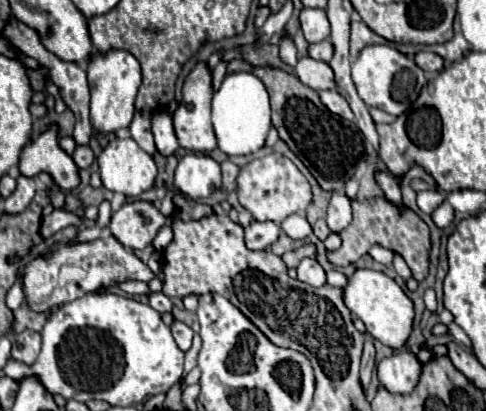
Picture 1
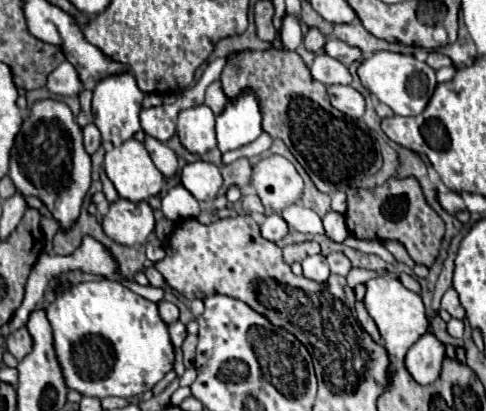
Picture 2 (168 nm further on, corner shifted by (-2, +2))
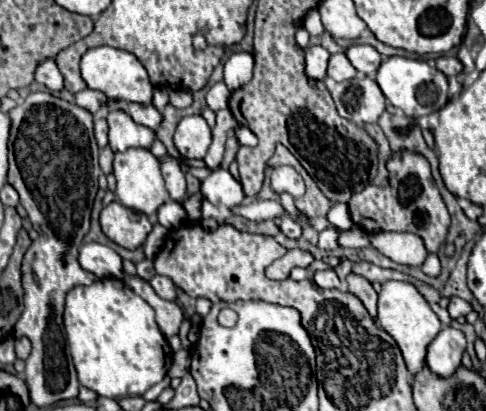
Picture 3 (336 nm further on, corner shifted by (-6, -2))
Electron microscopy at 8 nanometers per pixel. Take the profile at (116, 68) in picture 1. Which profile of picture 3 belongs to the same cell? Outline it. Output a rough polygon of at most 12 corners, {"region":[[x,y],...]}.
{"region":[[108,110],[110,148],[150,148],[156,134],[124,110]]}

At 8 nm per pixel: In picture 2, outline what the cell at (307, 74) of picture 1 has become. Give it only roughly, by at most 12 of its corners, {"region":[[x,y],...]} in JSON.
{"region":[[324,52],[310,72],[322,84],[350,84],[348,68]]}

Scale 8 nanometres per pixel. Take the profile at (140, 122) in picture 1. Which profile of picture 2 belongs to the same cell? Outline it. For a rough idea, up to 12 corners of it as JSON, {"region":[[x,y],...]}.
{"region":[[146,136],[144,142],[154,166],[174,178],[178,172],[176,154],[160,140]]}

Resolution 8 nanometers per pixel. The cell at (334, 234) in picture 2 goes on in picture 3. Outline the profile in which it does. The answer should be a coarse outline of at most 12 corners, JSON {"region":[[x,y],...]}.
{"region":[[324,228],[320,232],[322,250],[338,250],[340,230]]}

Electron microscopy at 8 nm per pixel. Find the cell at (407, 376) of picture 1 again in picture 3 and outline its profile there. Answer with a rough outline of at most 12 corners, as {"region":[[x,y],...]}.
{"region":[[444,326],[432,340],[426,366],[448,378],[460,366],[464,334]]}

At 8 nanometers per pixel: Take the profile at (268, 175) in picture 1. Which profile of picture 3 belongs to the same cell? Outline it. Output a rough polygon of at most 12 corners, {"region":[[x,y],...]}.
{"region":[[276,166],[270,186],[276,194],[304,194],[304,180],[292,166]]}

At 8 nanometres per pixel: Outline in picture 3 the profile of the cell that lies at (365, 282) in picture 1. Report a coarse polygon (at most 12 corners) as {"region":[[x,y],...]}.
{"region":[[384,282],[378,322],[408,372],[442,322],[410,282]]}

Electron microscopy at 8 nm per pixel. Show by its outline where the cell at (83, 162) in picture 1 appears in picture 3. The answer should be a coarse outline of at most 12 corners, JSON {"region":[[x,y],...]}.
{"region":[[104,114],[94,116],[94,134],[100,148],[108,146]]}

